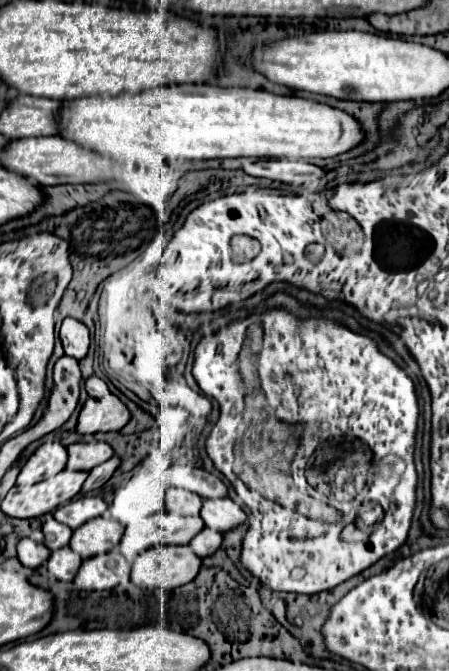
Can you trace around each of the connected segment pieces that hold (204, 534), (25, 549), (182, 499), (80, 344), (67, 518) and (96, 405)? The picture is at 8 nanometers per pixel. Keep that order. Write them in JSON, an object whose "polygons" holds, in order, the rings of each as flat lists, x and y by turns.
{"polygons":[[[204,527,204,529,188,543,188,547,190,547,196,555,200,555,200,557,208,557,208,555,212,555,212,553,220,547,220,543,222,543,222,533,210,531,208,527]],[[22,539,18,543,18,561,28,569,36,569,44,565,48,557,50,557,50,551,32,539]],[[170,487,166,493,166,509,172,515,198,515,200,507,202,507,202,497,190,491]],[[64,319,60,327,60,341,64,345,64,353,74,359,84,359,90,347,88,327,76,319]],[[80,497,80,499,74,499,70,503,64,503,52,515,60,523,66,523,70,529,78,529,86,521,100,517,106,511,106,507,108,505,100,497]],[[110,397,108,403,98,399,88,399,80,411,76,431,80,435,88,433,106,433,106,431,120,431,130,419,130,411,118,397]]]}

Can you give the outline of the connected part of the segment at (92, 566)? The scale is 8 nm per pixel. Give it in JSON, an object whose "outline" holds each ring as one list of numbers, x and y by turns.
{"outline":[[116,551,104,553,82,563,74,585,82,591,106,591,116,587,130,573,130,563]]}

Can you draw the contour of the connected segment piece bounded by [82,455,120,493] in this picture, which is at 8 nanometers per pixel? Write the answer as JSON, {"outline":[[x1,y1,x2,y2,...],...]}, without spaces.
{"outline":[[114,455,114,457,108,459,106,463,100,463,98,467,94,467,94,469,88,473,86,483,82,485,82,493,88,493,88,491,92,491,92,489,102,487,102,485,112,477,112,473,116,471,118,465,120,465,120,459]]}

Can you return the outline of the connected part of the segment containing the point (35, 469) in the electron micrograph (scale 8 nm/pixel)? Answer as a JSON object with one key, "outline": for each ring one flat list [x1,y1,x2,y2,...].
{"outline":[[56,441,44,443,26,461,22,471,18,473,16,483,18,485,32,485,42,479,48,479,66,467,66,459,68,459,68,453,62,443,56,443]]}

